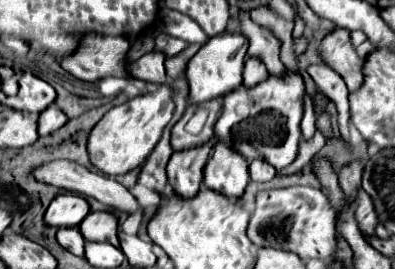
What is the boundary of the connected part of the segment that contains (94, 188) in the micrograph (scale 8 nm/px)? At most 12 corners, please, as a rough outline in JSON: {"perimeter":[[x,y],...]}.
{"perimeter":[[56,160],[34,176],[126,214],[144,212],[120,182]]}

